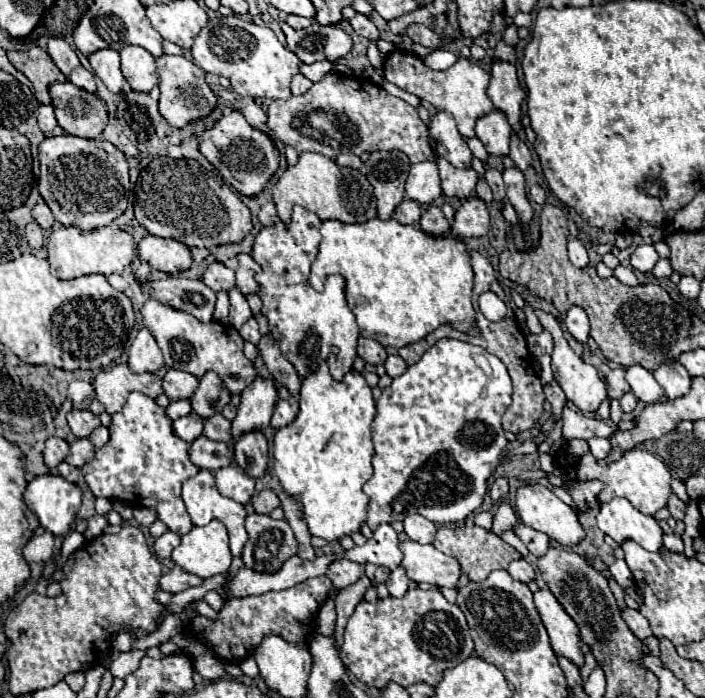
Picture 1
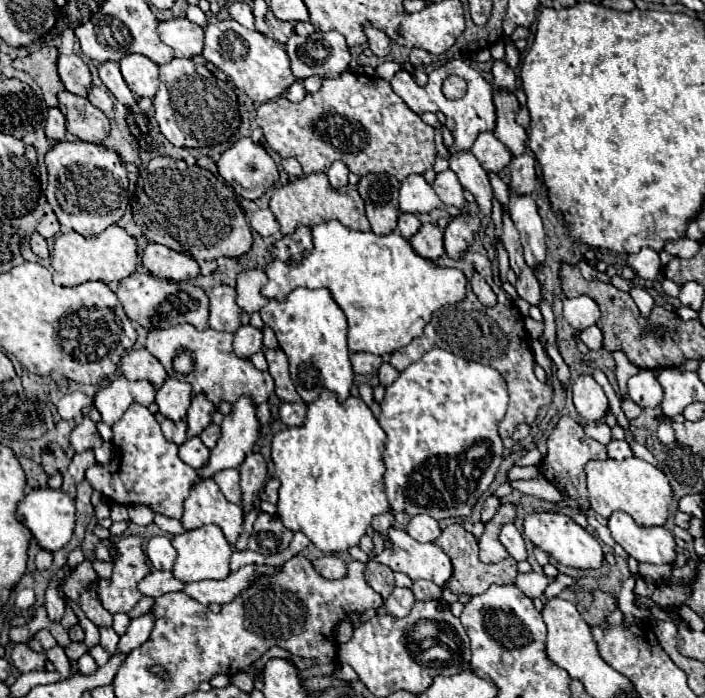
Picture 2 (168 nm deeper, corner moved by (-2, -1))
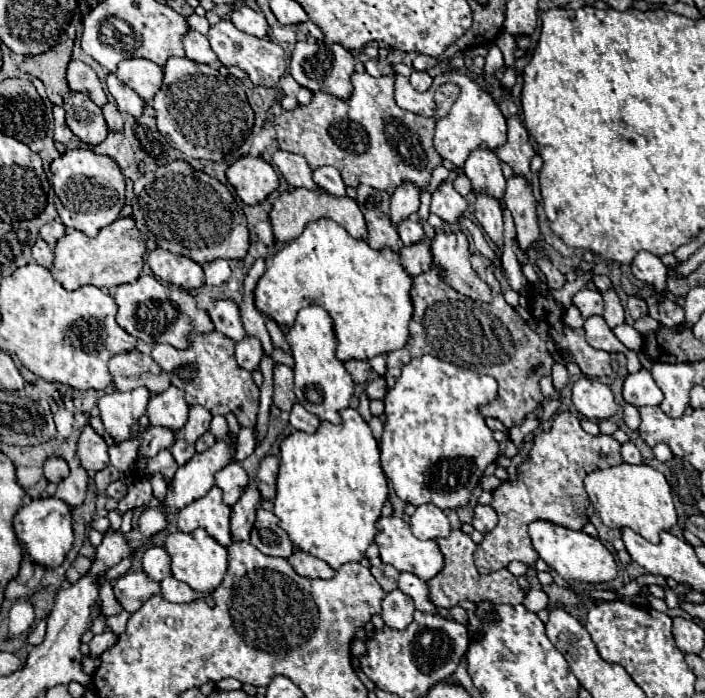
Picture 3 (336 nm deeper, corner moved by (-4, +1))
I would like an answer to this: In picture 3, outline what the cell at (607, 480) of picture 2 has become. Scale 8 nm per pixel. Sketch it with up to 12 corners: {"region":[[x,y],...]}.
{"region":[[621,463],[585,477],[601,521],[651,543],[677,523],[665,475]]}

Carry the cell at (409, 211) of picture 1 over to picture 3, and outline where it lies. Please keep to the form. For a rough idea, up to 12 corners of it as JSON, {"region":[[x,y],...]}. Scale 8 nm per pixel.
{"region":[[405,219],[397,225],[403,245],[425,239],[419,221]]}

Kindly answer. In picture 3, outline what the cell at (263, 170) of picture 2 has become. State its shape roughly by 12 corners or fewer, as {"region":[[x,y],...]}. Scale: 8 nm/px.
{"region":[[241,157],[227,181],[245,205],[257,205],[279,187],[261,157]]}

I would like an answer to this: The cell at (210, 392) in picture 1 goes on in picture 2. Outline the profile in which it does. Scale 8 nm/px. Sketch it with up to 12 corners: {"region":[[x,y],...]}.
{"region":[[203,393],[187,411],[187,437],[199,435],[217,411]]}

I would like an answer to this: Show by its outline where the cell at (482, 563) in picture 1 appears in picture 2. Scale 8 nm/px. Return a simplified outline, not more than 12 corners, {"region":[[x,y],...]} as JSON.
{"region":[[449,525],[435,541],[453,563],[447,587],[479,595],[513,583],[517,561],[483,563],[473,533]]}

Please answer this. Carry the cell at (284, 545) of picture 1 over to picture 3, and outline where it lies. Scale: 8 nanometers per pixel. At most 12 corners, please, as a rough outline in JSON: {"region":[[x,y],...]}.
{"region":[[257,509],[251,545],[263,555],[289,557],[293,543],[277,515]]}

